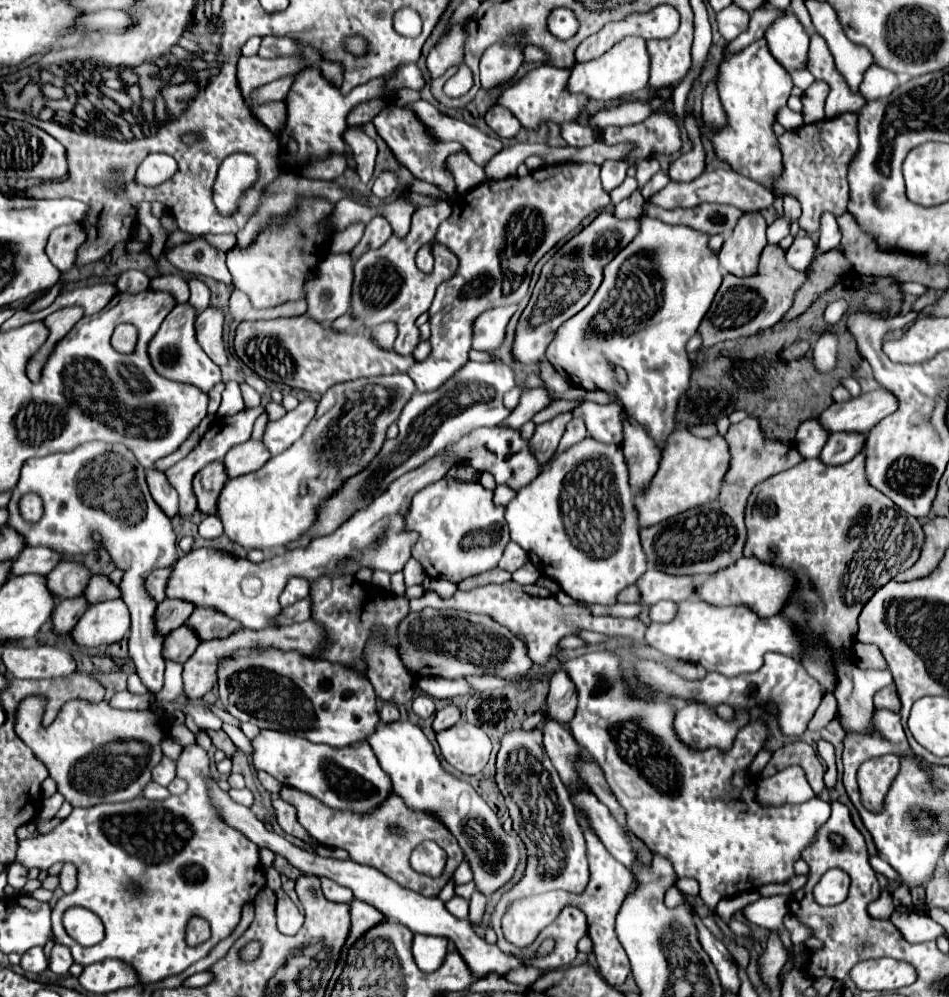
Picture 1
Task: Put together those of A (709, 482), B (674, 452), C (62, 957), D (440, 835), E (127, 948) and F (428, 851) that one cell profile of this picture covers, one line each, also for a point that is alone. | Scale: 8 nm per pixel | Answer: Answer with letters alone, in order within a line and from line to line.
A B
C
D
E
F

